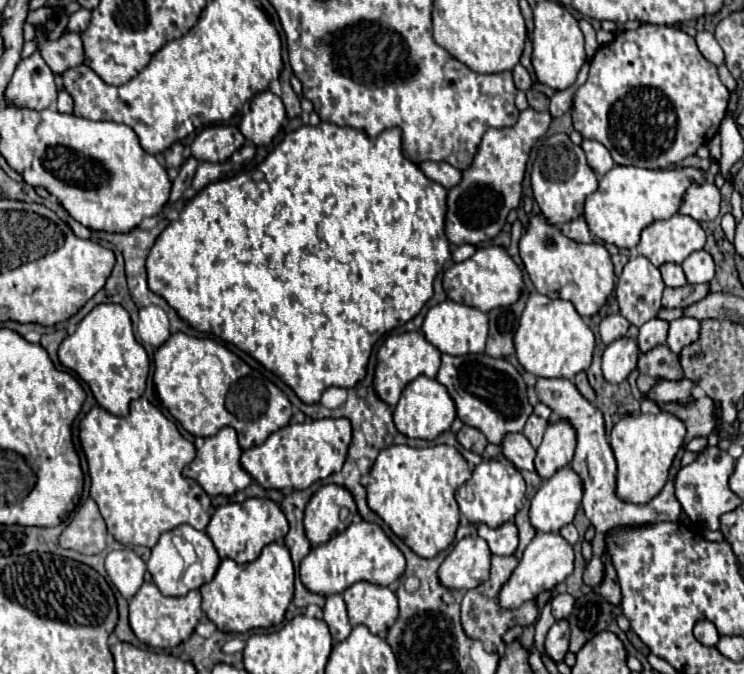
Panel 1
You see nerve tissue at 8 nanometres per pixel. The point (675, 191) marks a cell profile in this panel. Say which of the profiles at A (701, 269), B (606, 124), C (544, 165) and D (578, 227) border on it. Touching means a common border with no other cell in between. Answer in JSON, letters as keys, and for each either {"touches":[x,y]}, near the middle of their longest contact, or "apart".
{"A":"apart","B":{"touches":[643,167]},"C":{"touches":[587,196]},"D":{"touches":[588,228]}}

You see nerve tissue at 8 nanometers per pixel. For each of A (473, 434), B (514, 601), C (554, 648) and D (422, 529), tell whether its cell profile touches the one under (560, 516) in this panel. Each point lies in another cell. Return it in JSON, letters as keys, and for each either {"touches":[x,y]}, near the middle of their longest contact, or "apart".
{"A":"apart","B":{"touches":[547,532]},"C":"apart","D":"apart"}

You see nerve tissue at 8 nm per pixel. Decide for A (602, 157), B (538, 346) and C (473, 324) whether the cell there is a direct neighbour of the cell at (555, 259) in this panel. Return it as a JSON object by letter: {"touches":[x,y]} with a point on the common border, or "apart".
{"A":"apart","B":{"touches":[540,292]},"C":"apart"}

